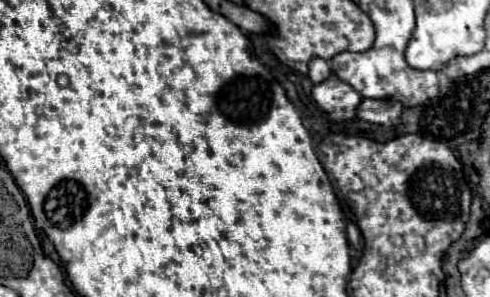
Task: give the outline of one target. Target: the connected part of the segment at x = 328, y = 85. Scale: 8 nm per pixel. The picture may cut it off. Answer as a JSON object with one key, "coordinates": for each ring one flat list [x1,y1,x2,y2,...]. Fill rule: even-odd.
{"coordinates":[[331,74,321,84,315,84,311,88,311,96,335,122,355,120,359,104,363,102,363,96,357,94,347,82,339,80,335,74]]}

